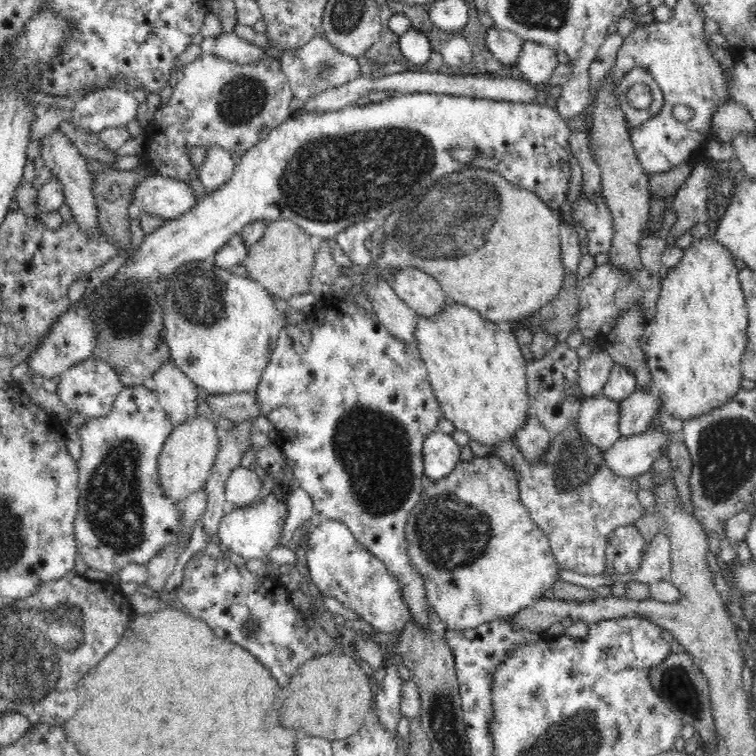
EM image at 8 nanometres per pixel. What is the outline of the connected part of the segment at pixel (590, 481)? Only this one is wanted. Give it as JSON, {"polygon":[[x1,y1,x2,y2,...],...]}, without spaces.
{"polygon":[[577,419,564,432,553,436,550,448,538,465,528,463,515,438,498,444,492,454,515,471,520,500,542,532,549,538,551,551,560,569,578,574,603,574,609,534,619,526,633,524,645,509,638,501,638,478,612,473,603,458,604,450,581,439]]}

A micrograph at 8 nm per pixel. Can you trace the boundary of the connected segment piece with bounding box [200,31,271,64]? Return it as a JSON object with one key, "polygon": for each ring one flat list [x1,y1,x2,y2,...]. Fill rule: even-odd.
{"polygon":[[234,31,203,38,200,45,202,54,211,54,238,64,257,63,271,58,260,47,238,37]]}

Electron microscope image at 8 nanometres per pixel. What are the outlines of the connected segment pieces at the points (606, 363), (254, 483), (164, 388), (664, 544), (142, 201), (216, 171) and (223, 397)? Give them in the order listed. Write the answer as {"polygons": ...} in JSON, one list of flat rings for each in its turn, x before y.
{"polygons":[[[604,349,592,351,586,360,579,362,578,384,586,398,602,393,614,366,614,360]],[[236,468,225,486,225,499,230,505,245,507,254,503,262,495,262,481,255,472,246,468]],[[168,362,153,378,155,394,174,428,190,418,196,418,197,387,174,363]],[[663,532,656,534,645,549,641,567,633,573,634,581,651,585,667,580,673,565,670,549,668,537]],[[151,173,134,188,131,202,133,208,169,221,192,210,197,201,187,182]],[[218,145,206,146,206,160,198,168,198,177,204,185,206,194,226,184,232,178,236,165,231,152]],[[236,392,233,394,208,394,206,399,213,418,228,418,235,423,244,420,254,421,260,416,260,406,255,392]]]}

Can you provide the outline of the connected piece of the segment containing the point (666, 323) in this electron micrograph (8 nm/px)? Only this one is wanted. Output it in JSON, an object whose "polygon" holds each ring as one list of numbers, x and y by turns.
{"polygon":[[713,236,695,239,682,260,668,271,652,322,645,323,641,341,651,375,651,386,662,401,662,411,680,420,690,420,725,406,742,389,742,358,748,344,748,311,735,258]]}

